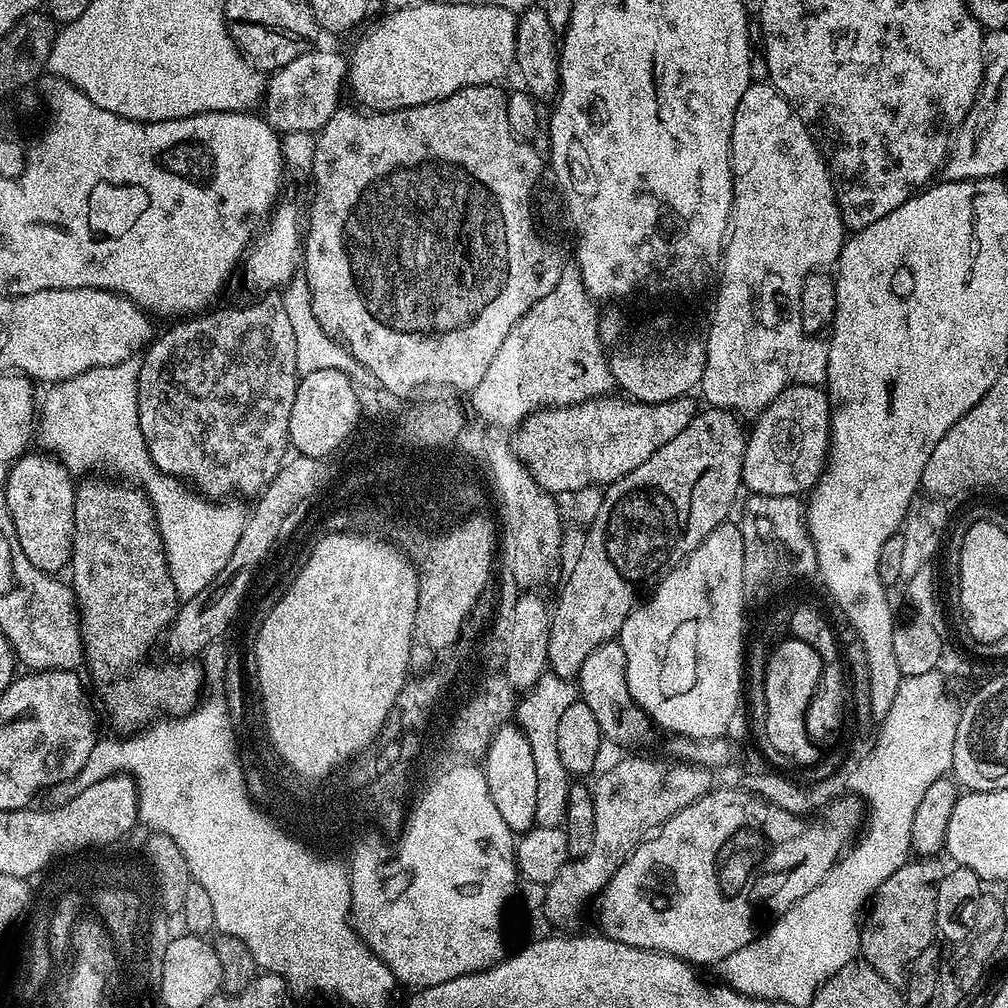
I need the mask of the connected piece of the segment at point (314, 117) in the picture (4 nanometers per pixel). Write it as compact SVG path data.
M313 50L294 58L284 68L271 73L266 84L266 119L277 133L291 134L298 131L319 132L322 126L341 107L340 91L350 76L350 64L336 52Z

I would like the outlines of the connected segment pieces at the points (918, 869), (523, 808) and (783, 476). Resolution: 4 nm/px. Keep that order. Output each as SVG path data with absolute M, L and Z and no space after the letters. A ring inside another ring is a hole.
M940 858L909 859L907 864L886 878L871 897L860 929L859 955L874 966L886 982L903 985L909 966L929 951L927 948L931 946L932 939L937 939L935 904L945 871L946 865Z
M505 726L497 731L482 760L482 771L490 798L494 798L494 806L498 806L498 814L502 814L506 826L510 826L513 834L529 832L536 824L537 772L534 770L530 743L518 727Z
M789 383L755 420L756 425L752 432L750 428L744 445L743 487L758 496L799 497L811 492L820 479L830 447L827 391L823 387Z

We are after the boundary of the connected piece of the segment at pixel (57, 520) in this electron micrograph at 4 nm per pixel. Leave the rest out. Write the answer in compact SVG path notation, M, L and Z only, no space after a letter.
M25 454L7 469L8 481L2 484L6 494L6 502L10 514L14 518L14 530L18 530L18 542L22 542L22 550L26 550L26 558L38 566L38 570L49 574L60 574L69 567L72 559L72 543L74 542L74 506L76 505L76 488L71 484L73 473L50 454L32 456Z

